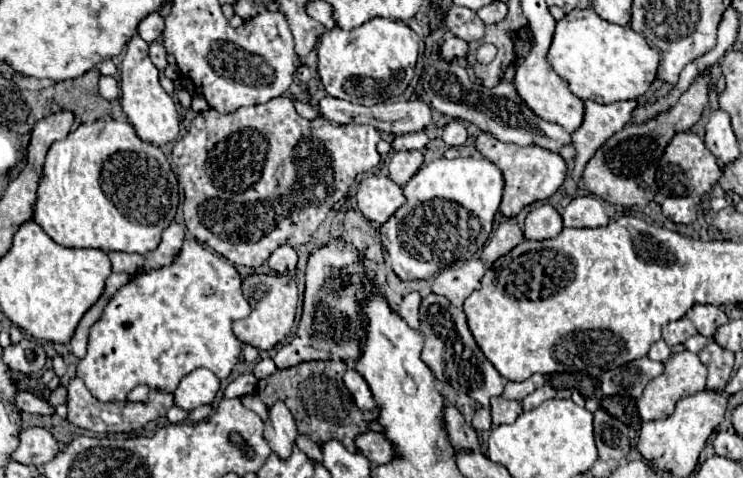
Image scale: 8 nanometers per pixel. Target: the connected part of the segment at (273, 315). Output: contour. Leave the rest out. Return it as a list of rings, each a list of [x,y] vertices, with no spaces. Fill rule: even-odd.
[[[251,275],[243,281],[243,293],[249,299],[251,313],[249,317],[235,321],[233,333],[237,335],[239,341],[269,351],[279,341],[283,341],[293,327],[295,307],[297,307],[297,285],[291,277],[283,275]]]

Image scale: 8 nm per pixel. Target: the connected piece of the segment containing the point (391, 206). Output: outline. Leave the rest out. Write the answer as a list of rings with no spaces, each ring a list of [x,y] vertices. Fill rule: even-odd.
[[[371,175],[361,181],[357,191],[359,211],[375,225],[383,225],[405,203],[403,189],[389,177]]]

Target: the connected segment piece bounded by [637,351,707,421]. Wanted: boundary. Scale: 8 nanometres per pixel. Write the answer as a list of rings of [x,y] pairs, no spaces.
[[[683,351],[673,355],[667,363],[665,363],[665,371],[655,377],[653,381],[649,381],[649,385],[643,389],[643,395],[637,399],[637,411],[641,415],[643,421],[653,421],[653,419],[665,419],[673,413],[675,403],[691,393],[703,391],[705,389],[705,379],[707,379],[707,369],[705,365],[699,361],[699,357],[695,353]]]

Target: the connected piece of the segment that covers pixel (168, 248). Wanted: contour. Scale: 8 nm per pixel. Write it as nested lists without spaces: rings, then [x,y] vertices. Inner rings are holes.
[[[171,223],[163,231],[163,239],[161,239],[159,247],[145,255],[143,269],[159,269],[163,265],[169,265],[179,255],[183,239],[185,239],[185,229],[179,223]]]

